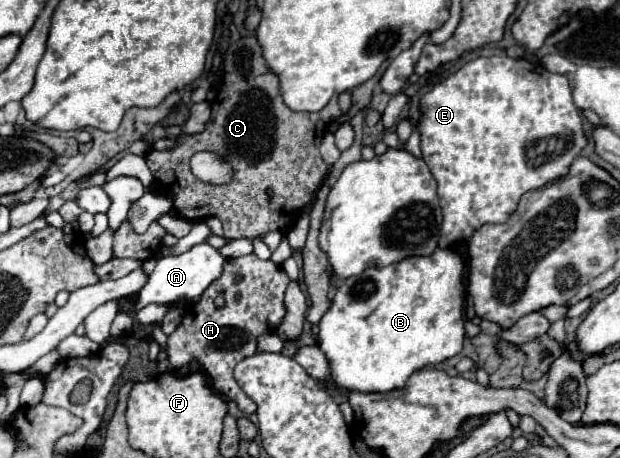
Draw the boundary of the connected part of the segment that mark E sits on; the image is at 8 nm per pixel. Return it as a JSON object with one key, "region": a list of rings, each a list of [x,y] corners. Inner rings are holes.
{"region":[[[493,55],[493,57],[477,57],[469,63],[465,63],[459,71],[455,71],[453,75],[445,77],[443,81],[435,83],[435,87],[425,93],[419,101],[419,107],[421,107],[421,119],[417,123],[417,129],[421,133],[421,151],[423,151],[423,161],[429,165],[429,171],[433,173],[435,181],[437,181],[437,195],[439,195],[439,201],[441,201],[441,209],[443,209],[443,225],[441,225],[441,237],[439,237],[439,247],[441,249],[447,249],[451,247],[455,241],[467,241],[481,225],[485,223],[505,223],[509,219],[509,215],[517,209],[517,201],[521,199],[523,193],[531,191],[531,189],[539,189],[543,187],[545,183],[557,179],[557,177],[563,177],[567,171],[569,171],[569,165],[573,163],[573,159],[581,153],[581,149],[587,145],[587,139],[583,135],[583,121],[581,121],[581,115],[579,115],[579,109],[573,105],[573,97],[571,97],[571,85],[567,81],[565,75],[559,75],[559,73],[549,73],[543,69],[543,75],[535,71],[535,67],[525,61],[525,59],[511,59],[507,55]],[[549,137],[557,137],[561,143],[559,143],[559,153],[551,153],[541,165],[533,167],[529,165],[529,159],[527,159],[527,147],[533,145],[535,141],[539,139],[549,139]]]}

